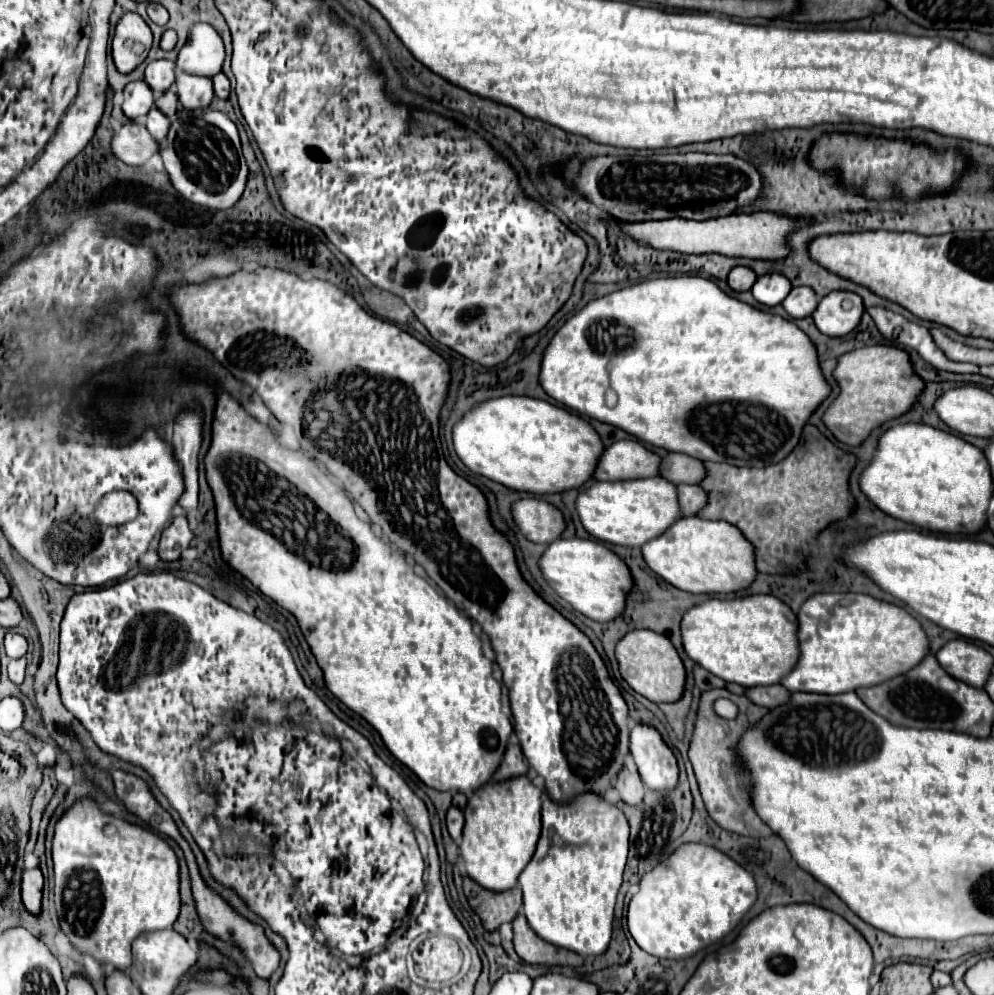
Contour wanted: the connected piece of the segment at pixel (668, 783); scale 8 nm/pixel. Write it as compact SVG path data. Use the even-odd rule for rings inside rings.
M636 724L630 730L630 754L634 756L646 788L654 792L672 792L678 786L676 756L664 744L658 730Z

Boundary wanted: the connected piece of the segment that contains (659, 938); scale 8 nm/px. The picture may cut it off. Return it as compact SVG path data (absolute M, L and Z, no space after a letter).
M684 844L668 860L664 860L664 864L644 874L640 892L634 894L628 904L628 930L644 952L664 960L686 960L730 934L756 900L756 882L750 872L740 868L740 864L722 852L716 852L716 848L708 848L704 844Z

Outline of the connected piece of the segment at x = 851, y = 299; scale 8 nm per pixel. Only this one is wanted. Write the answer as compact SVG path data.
M836 290L818 302L818 308L814 310L812 318L822 334L846 336L858 326L862 312L864 306L858 294Z

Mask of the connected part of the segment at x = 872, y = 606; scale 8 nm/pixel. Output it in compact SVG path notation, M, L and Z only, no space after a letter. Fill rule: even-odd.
M812 594L796 612L798 662L780 680L790 692L840 694L880 684L912 668L928 654L928 640L918 620L904 608L880 602L868 594Z

